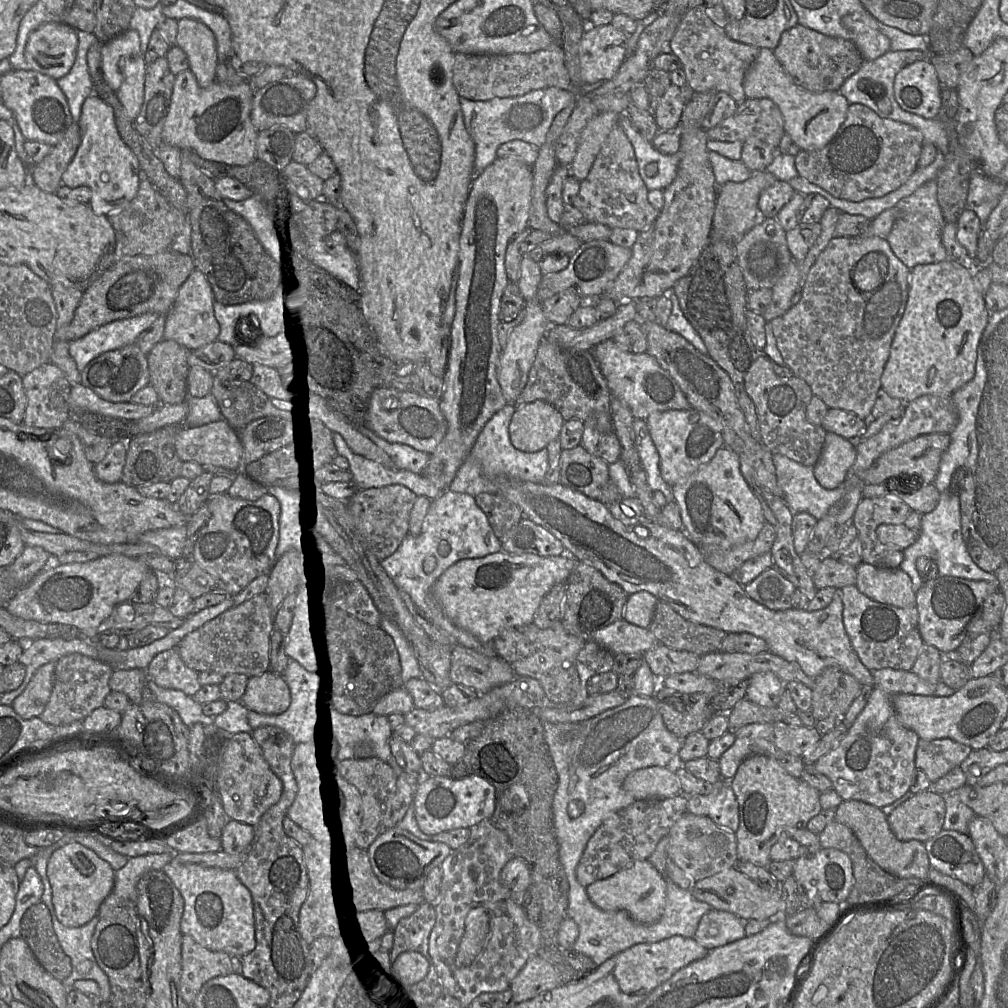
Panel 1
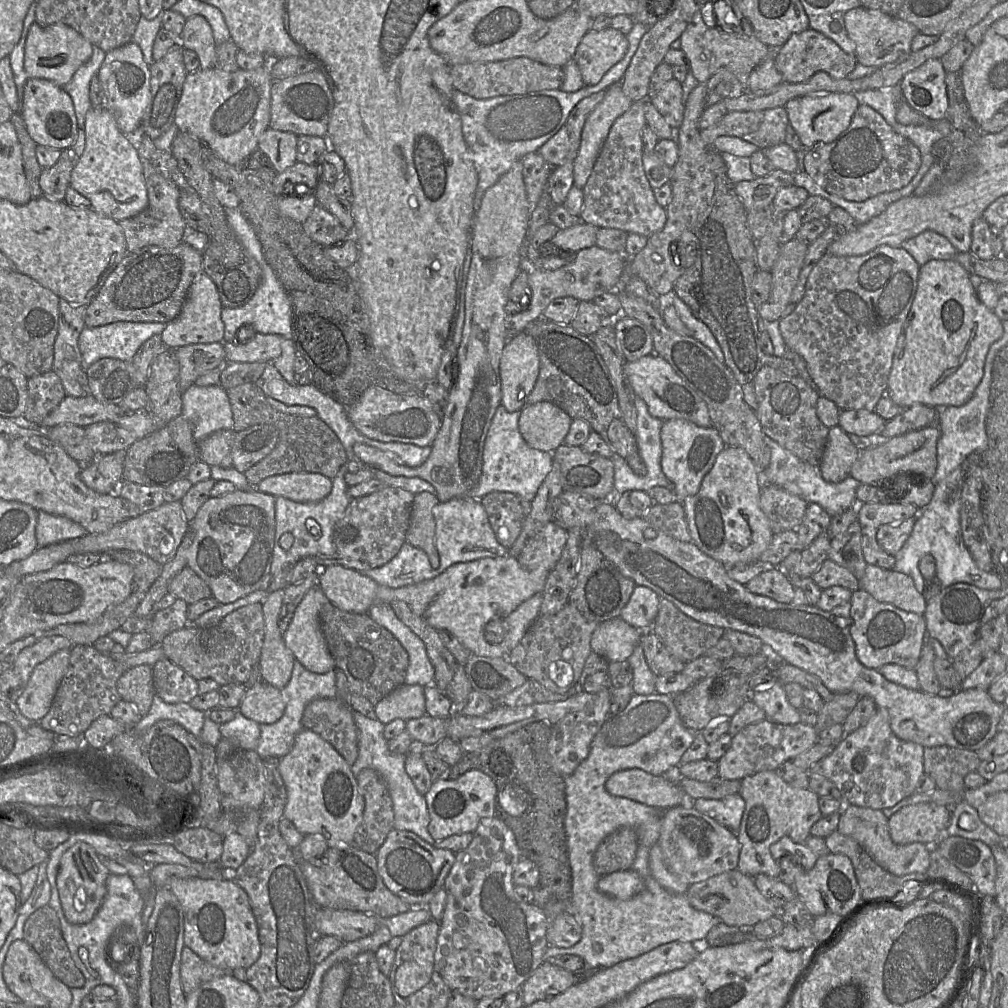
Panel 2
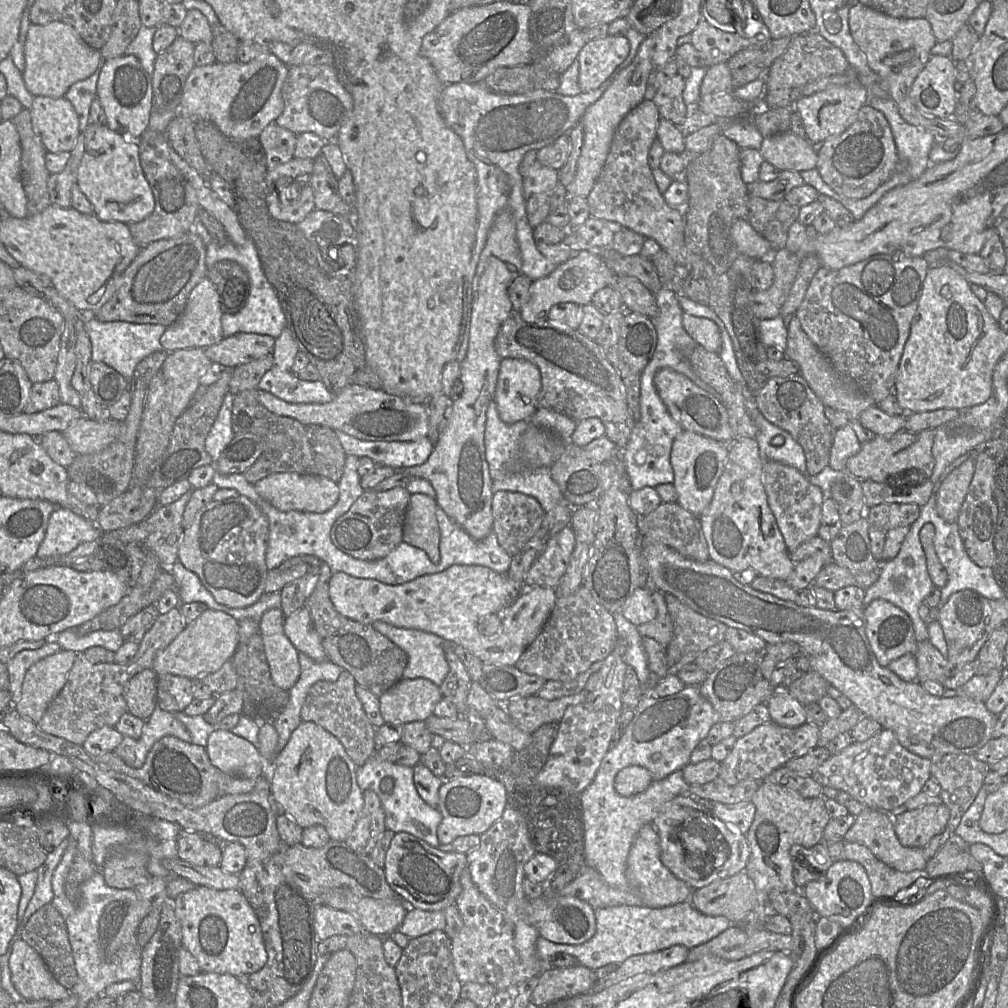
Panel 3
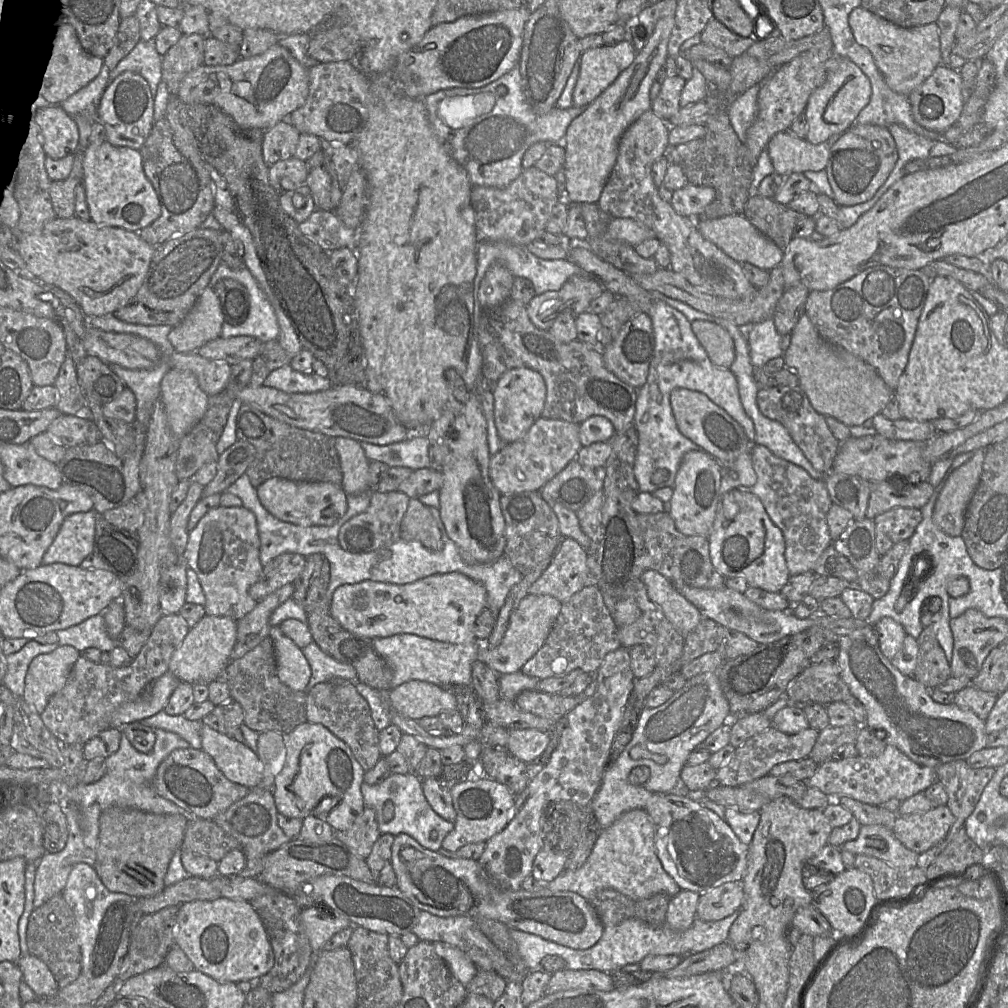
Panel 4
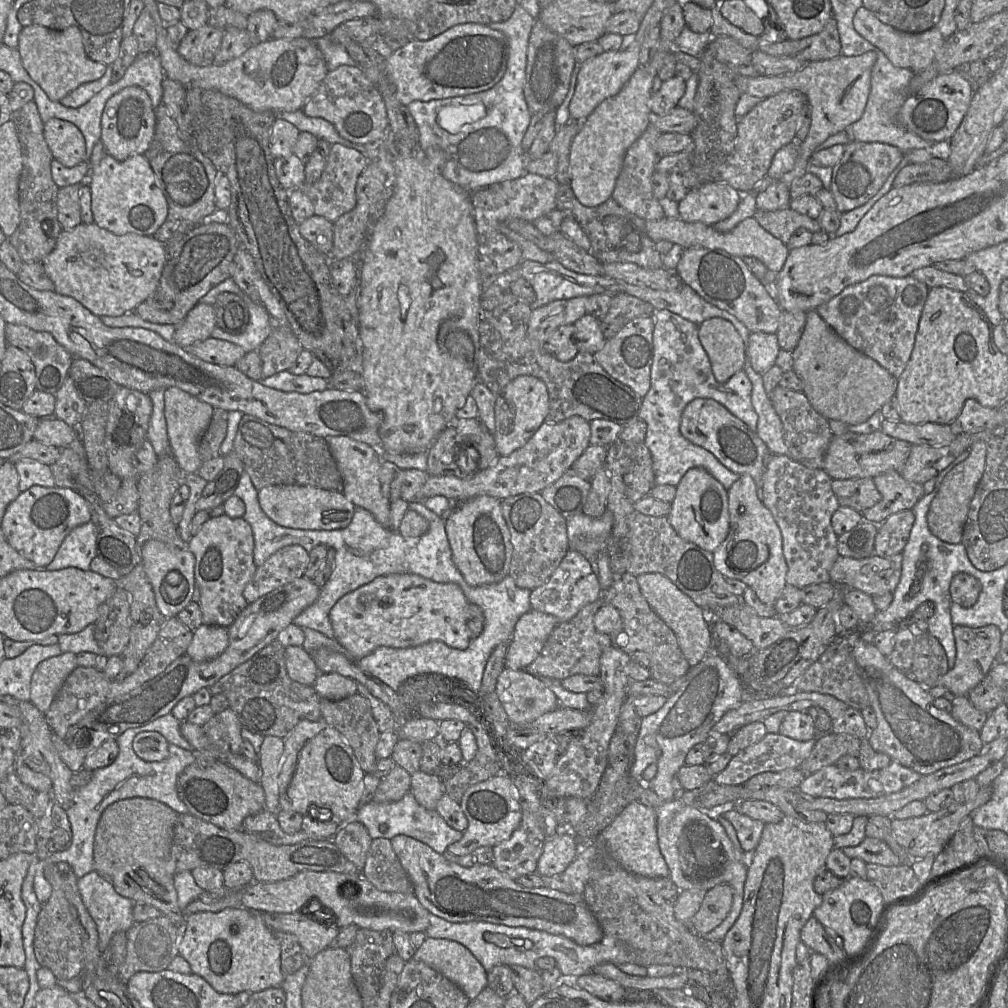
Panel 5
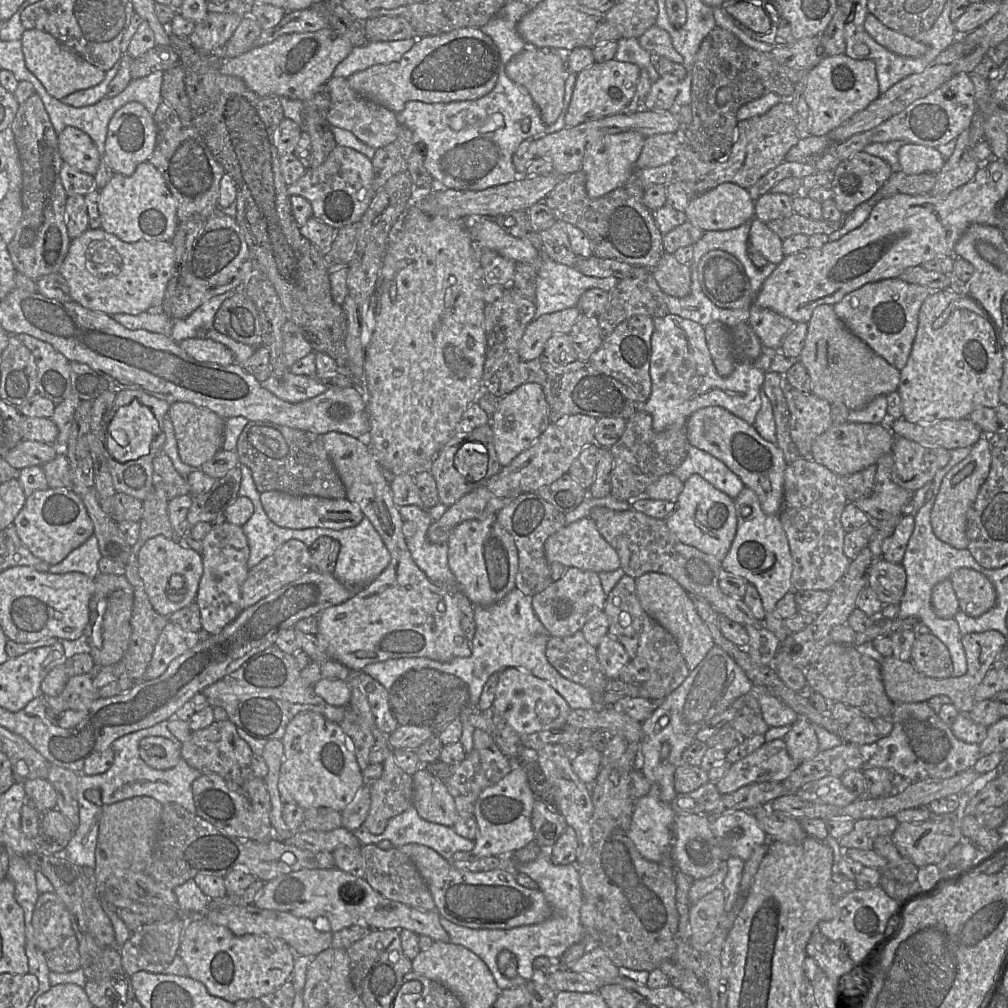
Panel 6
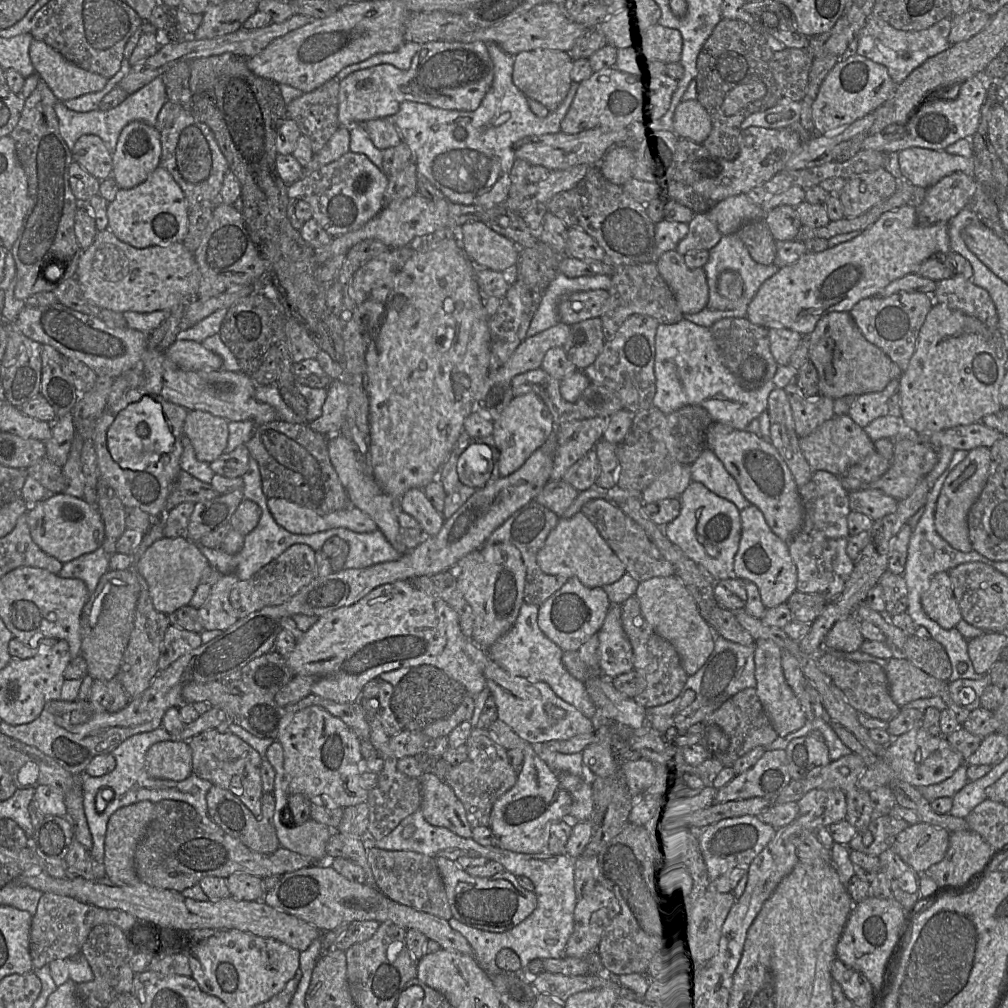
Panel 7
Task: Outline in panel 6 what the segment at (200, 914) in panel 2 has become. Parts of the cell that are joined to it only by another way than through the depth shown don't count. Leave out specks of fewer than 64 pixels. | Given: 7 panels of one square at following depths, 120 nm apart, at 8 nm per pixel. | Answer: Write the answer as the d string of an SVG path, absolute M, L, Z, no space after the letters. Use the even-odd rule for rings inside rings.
M195 916L186 922L178 955L188 968L189 977L201 982L211 995L234 1003L278 990L291 979L296 954L280 938L254 934L236 936L227 927Z

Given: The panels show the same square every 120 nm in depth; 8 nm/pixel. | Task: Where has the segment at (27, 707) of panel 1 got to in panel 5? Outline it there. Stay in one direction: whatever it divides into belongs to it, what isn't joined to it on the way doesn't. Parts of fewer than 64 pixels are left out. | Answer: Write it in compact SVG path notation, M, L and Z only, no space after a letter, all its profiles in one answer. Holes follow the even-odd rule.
M71 652L46 659L36 667L31 679L30 701L41 713L46 713L76 667L77 655Z

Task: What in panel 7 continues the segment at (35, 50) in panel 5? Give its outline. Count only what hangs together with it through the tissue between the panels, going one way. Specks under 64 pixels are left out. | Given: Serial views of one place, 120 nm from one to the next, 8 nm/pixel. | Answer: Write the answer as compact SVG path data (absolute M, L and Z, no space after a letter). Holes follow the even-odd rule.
M33 39L29 56L35 73L59 101L65 101L104 88L107 78L84 70L65 59L45 42Z

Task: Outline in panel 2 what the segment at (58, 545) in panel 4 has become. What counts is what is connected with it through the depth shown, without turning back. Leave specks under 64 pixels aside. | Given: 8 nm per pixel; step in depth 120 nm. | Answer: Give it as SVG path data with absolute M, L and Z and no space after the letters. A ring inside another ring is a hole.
M38 511L35 536L40 548L81 538L87 534L80 524L69 518Z

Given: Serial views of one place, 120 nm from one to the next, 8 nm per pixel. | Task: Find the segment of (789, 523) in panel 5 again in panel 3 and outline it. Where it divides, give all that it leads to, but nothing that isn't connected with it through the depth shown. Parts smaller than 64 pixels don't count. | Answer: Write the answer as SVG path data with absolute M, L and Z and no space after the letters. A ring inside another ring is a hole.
M768 459L762 460L761 481L767 495L768 506L789 552L817 536L821 522L821 507L825 500L818 486L811 484L806 475L796 468Z

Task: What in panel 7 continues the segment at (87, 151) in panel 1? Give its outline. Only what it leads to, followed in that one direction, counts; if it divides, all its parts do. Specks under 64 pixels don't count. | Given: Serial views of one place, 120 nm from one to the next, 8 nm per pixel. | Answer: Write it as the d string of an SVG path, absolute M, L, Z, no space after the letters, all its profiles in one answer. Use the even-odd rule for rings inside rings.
M158 166L139 185L129 189L119 188L114 200L107 204L107 228L117 239L135 248L182 242L188 230L188 205L185 195L171 174Z

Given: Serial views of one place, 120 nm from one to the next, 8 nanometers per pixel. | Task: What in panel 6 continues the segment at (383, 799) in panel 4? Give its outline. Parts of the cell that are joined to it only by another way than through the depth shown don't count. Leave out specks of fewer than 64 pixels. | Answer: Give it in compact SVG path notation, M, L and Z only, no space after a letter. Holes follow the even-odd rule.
M411 805L401 814L391 818L388 821L385 830L381 834L374 835L370 833L363 824L356 829L353 834L362 845L377 844L383 840L390 841L394 848L398 848L399 846L409 843L421 844L432 848L447 861L452 860L452 856L455 852L470 851L474 847L474 841L461 837L452 827L432 823L422 819L414 805Z

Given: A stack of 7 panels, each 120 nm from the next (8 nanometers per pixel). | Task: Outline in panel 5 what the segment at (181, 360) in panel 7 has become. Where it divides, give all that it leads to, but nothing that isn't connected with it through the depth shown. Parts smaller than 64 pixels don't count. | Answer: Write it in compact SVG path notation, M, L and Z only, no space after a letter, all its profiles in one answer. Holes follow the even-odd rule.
M213 337L183 348L204 361L221 366L235 366L236 362L246 354L239 345Z

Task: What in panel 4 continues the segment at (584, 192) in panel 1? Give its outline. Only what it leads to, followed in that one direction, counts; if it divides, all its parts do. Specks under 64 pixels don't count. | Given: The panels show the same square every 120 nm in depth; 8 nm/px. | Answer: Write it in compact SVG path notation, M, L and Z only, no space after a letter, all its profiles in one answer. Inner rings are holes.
M651 109L644 112L633 122L620 138L615 165L605 183L598 206L612 218L630 218L639 224L653 230L656 238L667 246L670 252L670 269L686 278L699 290L717 297L742 300L754 294L757 290L747 279L741 263L731 258L722 249L702 236L696 227L696 219L678 214L670 203L664 201L658 192L652 178L652 166L669 150L669 125L657 116Z

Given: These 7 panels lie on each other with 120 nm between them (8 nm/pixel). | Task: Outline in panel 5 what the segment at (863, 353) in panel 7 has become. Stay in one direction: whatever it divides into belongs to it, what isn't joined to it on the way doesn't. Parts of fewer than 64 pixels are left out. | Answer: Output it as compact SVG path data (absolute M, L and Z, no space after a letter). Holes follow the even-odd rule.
M813 309L806 313L806 324L798 345L792 351L793 370L803 382L803 393L823 417L858 425L895 396L897 378L879 363L857 351L839 337Z

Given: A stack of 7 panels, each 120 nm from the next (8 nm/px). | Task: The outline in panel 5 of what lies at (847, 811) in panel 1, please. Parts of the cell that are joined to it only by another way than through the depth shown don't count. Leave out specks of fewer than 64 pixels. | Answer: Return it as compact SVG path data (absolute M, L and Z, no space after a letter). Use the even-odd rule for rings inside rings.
M865 837L858 846L845 847L841 850L849 859L857 858L866 864L878 864L886 867L901 865L900 859L890 847L876 838Z

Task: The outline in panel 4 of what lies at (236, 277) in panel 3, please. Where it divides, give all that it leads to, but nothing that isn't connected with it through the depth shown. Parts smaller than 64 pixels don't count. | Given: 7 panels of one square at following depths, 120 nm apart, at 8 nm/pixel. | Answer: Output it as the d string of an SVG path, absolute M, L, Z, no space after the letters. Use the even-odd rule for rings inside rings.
M223 278L213 289L219 298L224 322L231 325L242 324L250 310L250 297L245 286L232 278Z

